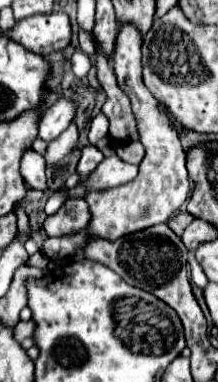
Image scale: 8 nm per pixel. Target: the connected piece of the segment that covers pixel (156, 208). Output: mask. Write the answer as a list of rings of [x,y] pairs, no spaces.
[[[119,26],[115,54],[111,62],[115,76],[119,78],[119,86],[123,86],[123,92],[131,98],[131,108],[135,110],[135,118],[139,118],[139,142],[145,146],[145,158],[139,164],[139,174],[133,182],[123,184],[121,188],[87,194],[85,200],[91,210],[91,222],[87,230],[75,236],[47,238],[43,244],[43,252],[51,260],[63,260],[69,254],[77,252],[89,236],[115,240],[125,234],[167,222],[179,210],[191,190],[191,182],[185,168],[185,152],[177,138],[177,132],[171,122],[167,122],[167,116],[163,114],[163,110],[159,110],[159,102],[153,98],[153,94],[145,88],[141,80],[141,34],[133,26]]]

